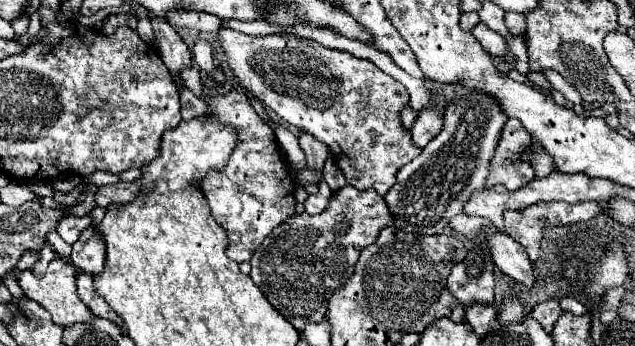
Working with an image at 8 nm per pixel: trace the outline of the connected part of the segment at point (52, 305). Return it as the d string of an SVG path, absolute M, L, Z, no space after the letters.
M54 259L50 263L50 269L46 275L42 277L36 277L30 269L26 271L20 271L18 273L18 285L22 287L24 295L28 299L34 299L36 303L40 303L52 317L52 321L60 327L68 327L68 325L74 325L78 321L92 321L92 313L90 309L80 301L78 293L76 293L76 267L72 263L66 263L64 259Z

